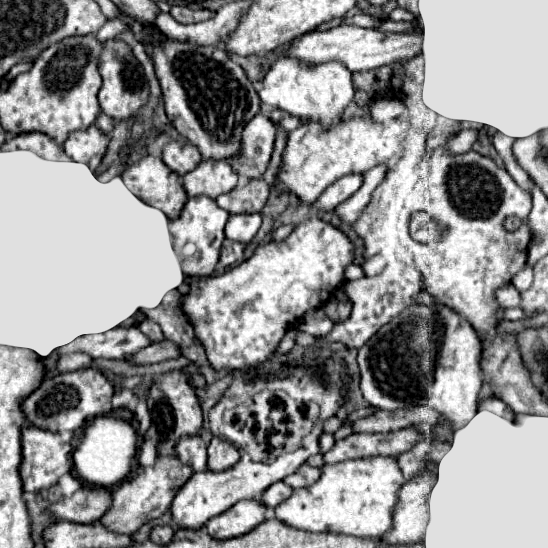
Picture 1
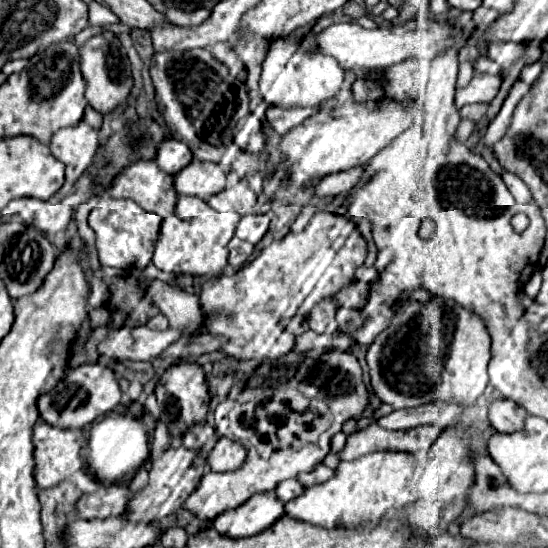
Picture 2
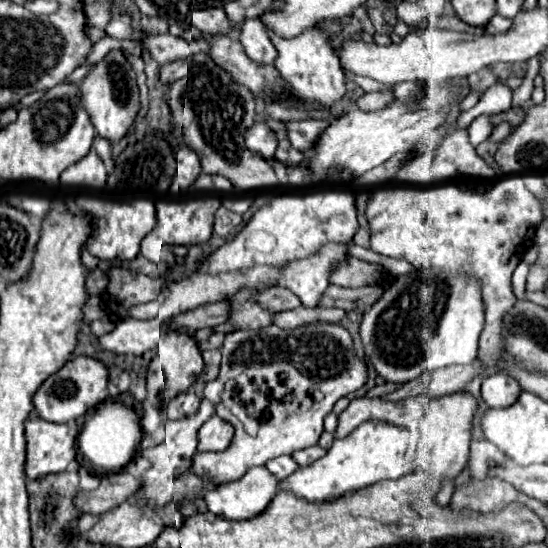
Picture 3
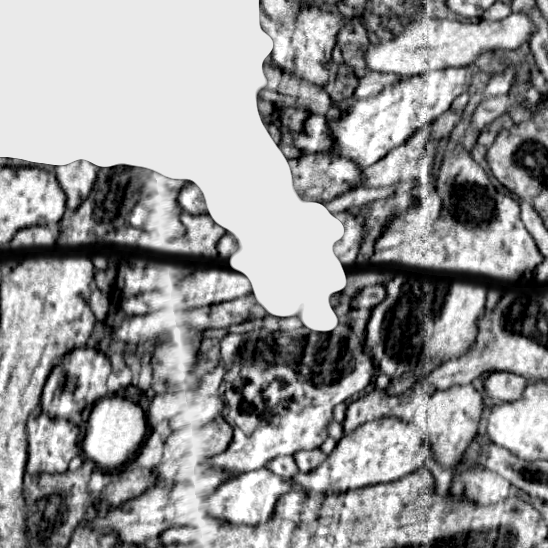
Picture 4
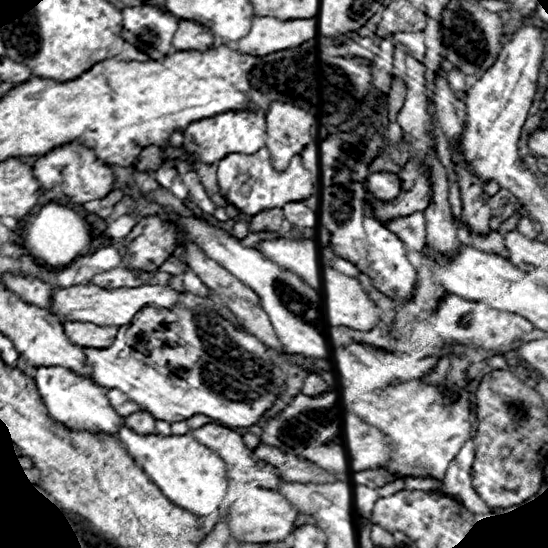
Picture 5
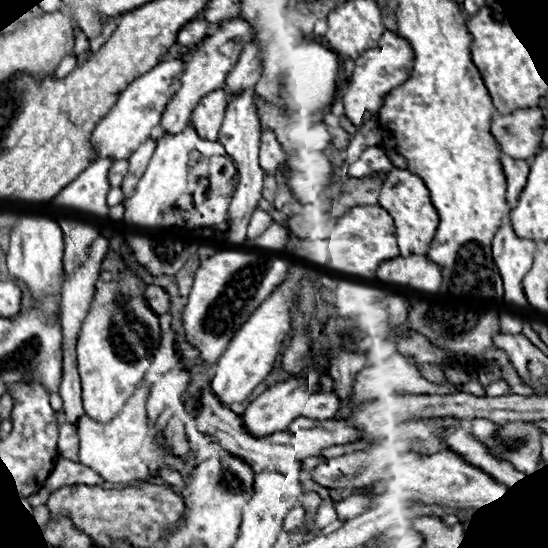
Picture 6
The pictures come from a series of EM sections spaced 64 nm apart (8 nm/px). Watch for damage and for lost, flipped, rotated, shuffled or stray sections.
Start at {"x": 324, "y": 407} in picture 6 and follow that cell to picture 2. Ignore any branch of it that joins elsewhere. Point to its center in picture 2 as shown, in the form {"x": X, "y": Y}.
{"x": 282, "y": 120}

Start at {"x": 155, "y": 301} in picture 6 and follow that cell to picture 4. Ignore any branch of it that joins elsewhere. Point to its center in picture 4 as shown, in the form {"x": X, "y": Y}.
{"x": 368, "y": 298}

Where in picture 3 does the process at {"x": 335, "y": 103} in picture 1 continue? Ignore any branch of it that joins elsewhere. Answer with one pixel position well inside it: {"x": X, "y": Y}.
{"x": 310, "y": 73}

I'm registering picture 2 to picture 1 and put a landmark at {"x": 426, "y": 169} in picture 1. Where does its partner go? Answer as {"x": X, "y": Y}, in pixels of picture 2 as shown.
{"x": 417, "y": 169}

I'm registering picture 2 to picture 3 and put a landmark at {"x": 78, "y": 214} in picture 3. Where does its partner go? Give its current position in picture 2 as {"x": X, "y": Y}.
{"x": 89, "y": 230}

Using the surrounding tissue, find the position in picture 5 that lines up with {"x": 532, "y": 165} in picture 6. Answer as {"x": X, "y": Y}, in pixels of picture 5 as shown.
{"x": 178, "y": 14}

